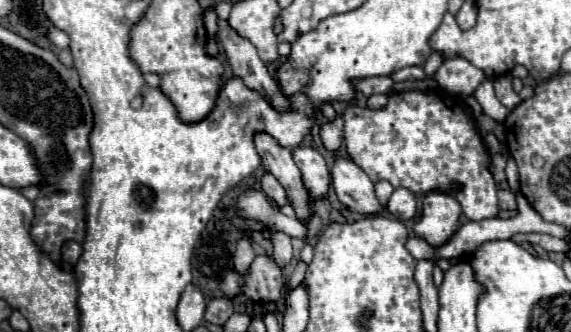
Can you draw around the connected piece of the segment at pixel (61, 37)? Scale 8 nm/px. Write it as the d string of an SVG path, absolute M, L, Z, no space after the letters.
M50 28L48 38L50 38L58 48L68 48L68 46L70 46L70 38L68 38L68 34L62 32L62 30L58 30L58 28Z

